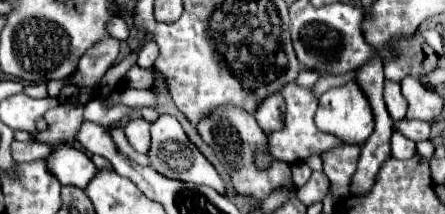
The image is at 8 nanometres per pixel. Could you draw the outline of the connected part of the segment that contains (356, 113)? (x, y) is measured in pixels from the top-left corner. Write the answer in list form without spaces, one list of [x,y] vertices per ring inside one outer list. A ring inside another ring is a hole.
[[[348,82],[340,88],[330,88],[328,92],[324,92],[320,96],[314,122],[320,130],[334,134],[342,144],[356,144],[356,146],[362,146],[374,130],[374,118],[372,118],[370,104],[356,82]]]

